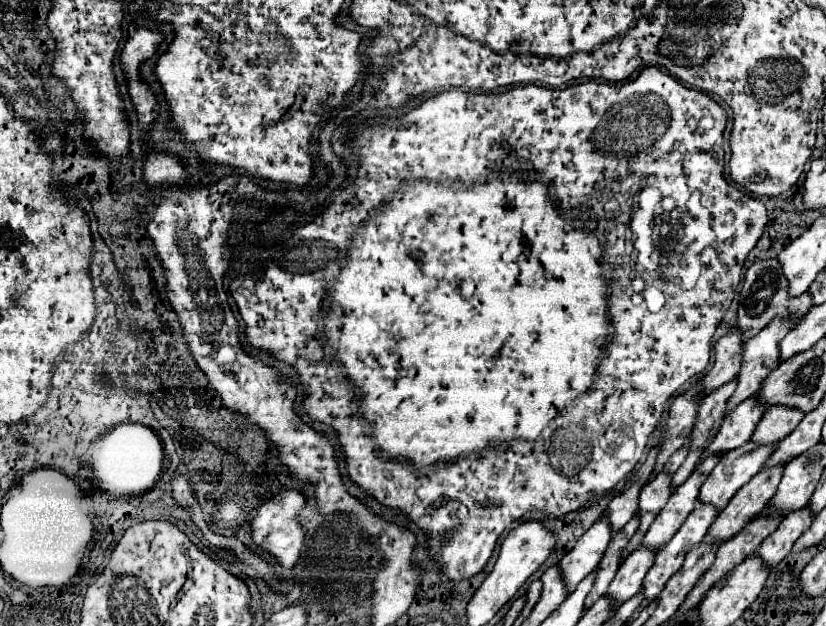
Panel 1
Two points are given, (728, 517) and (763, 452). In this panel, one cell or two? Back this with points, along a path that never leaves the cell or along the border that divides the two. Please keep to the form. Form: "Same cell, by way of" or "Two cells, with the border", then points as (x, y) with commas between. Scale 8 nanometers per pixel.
Two cells, with the border (720, 511), (729, 505), (731, 498), (749, 480), (752, 480), (755, 474), (760, 473), (766, 467)

